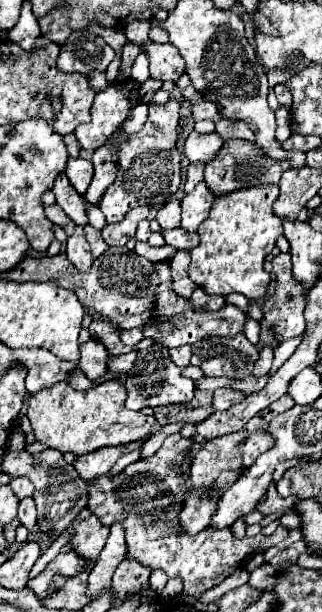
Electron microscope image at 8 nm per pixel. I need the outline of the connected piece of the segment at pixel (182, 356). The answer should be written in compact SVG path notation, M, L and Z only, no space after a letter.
M180 346L170 350L170 358L178 364L178 368L186 368L190 364L190 346Z

